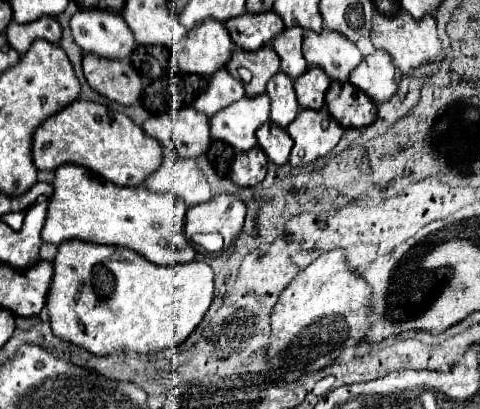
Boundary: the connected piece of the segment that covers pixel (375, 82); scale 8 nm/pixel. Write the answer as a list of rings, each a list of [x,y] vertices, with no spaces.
[[[376,50],[366,56],[350,76],[350,84],[360,88],[376,104],[390,102],[396,94],[396,66],[388,58],[388,52]]]

